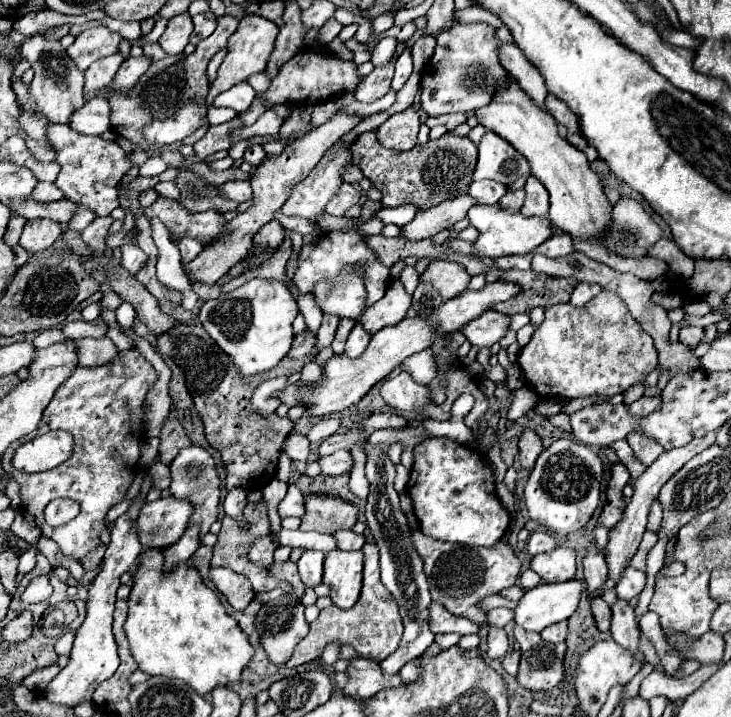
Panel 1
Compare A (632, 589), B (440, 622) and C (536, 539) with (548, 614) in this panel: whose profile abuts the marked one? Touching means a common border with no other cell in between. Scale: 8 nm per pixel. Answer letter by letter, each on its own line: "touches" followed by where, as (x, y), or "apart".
A: apart
B: apart
C: apart

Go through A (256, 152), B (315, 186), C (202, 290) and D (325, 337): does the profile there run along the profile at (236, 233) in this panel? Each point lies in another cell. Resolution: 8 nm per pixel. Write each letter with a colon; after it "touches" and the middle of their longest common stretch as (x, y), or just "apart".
A: touches (260, 163)
B: touches (301, 181)
C: touches (203, 282)
D: apart

